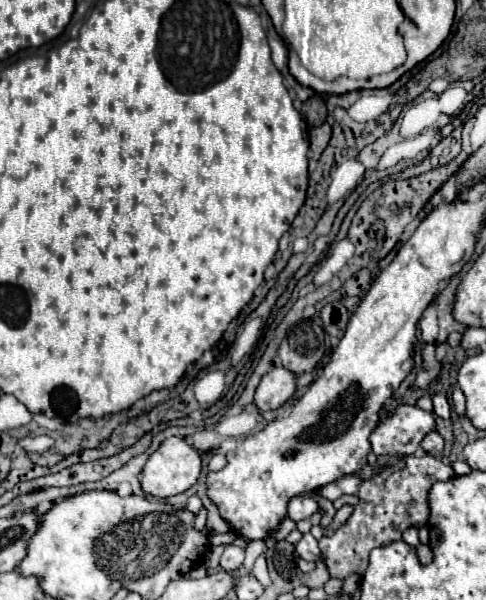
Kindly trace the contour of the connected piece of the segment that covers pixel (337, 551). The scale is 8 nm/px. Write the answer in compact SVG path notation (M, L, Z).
M408 456L402 458L402 468L386 468L382 474L364 480L358 488L358 504L350 520L338 528L332 536L320 538L320 550L328 572L332 578L346 578L348 574L362 574L368 566L368 554L376 546L390 544L402 538L402 532L410 526L424 526L429 520L428 490L438 480L450 480L454 470L450 464L444 464L440 458Z

